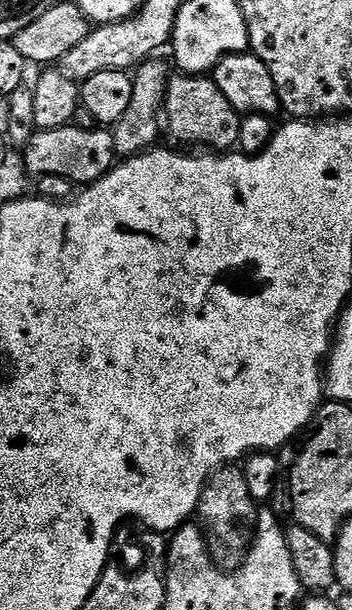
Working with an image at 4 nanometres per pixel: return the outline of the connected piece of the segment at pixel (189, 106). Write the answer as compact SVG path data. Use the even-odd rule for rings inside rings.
M175 74L168 79L165 107L165 132L176 140L176 145L196 144L196 149L210 150L215 154L227 154L239 143L241 114L225 98L210 75L189 76Z

